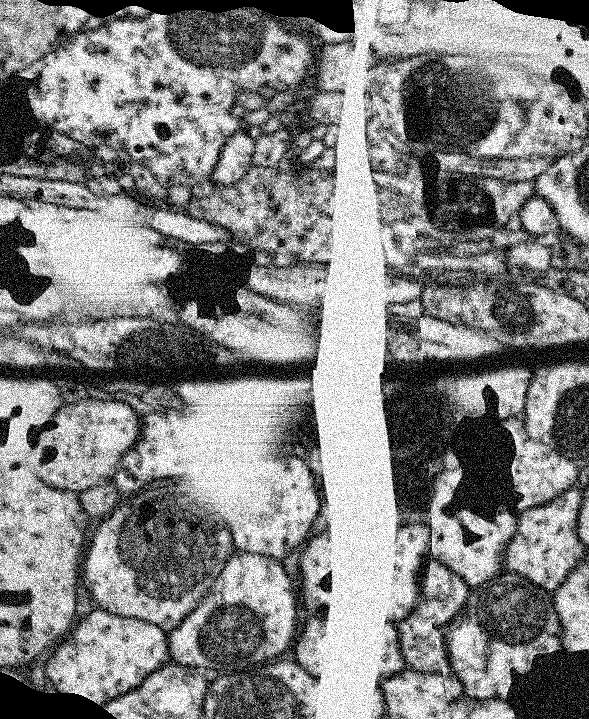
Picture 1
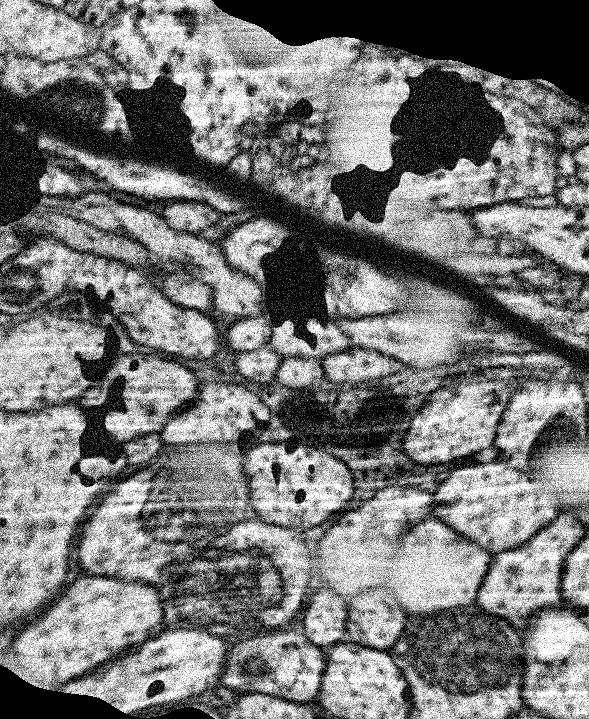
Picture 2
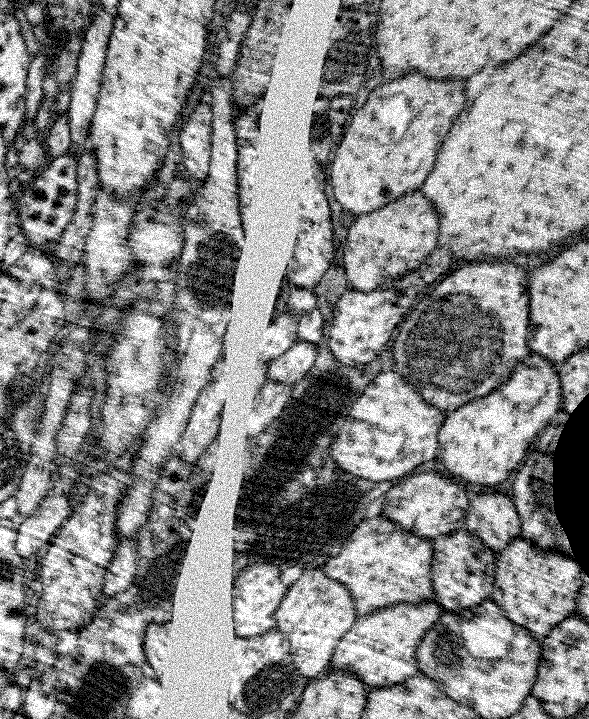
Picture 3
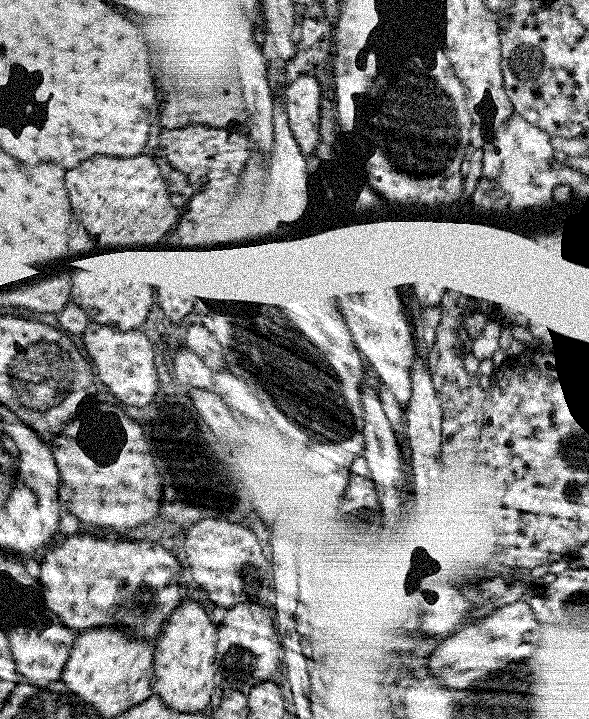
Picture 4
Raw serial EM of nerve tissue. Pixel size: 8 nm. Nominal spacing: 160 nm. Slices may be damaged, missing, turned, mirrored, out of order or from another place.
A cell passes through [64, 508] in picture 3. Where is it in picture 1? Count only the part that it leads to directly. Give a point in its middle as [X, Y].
[531, 255]

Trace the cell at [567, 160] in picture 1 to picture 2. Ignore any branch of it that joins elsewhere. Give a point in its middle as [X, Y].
[549, 230]

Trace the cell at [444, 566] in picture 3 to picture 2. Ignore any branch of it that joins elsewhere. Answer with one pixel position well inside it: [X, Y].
[376, 619]

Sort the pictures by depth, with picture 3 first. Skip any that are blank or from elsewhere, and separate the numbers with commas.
3, 1, 2, 4

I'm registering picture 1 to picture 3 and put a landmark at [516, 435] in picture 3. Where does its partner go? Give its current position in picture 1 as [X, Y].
[225, 637]

